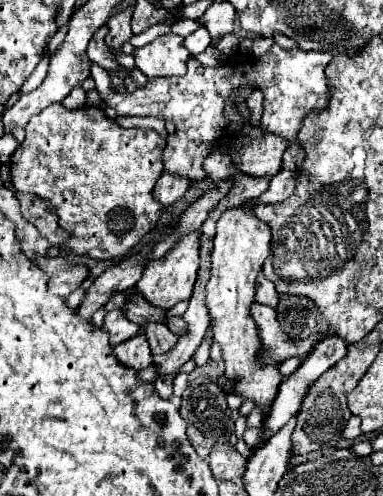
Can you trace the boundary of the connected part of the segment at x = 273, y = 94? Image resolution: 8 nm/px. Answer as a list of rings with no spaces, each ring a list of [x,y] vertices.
[[[274,44],[262,56],[238,54],[238,58],[234,56],[228,64],[218,68],[202,66],[196,58],[190,58],[188,72],[184,76],[148,80],[148,84],[136,92],[116,92],[106,86],[110,84],[108,72],[96,64],[92,64],[92,78],[104,104],[114,108],[118,116],[156,116],[172,120],[176,124],[176,132],[170,134],[170,142],[164,150],[164,170],[188,176],[190,180],[206,180],[208,174],[204,170],[204,160],[212,154],[210,144],[228,136],[230,122],[224,116],[228,100],[236,106],[236,98],[246,100],[252,90],[260,88],[264,94],[262,130],[278,134],[284,140],[292,140],[298,136],[304,116],[328,106],[330,90],[324,68],[330,60],[330,52],[304,52],[298,48],[284,50]]]

